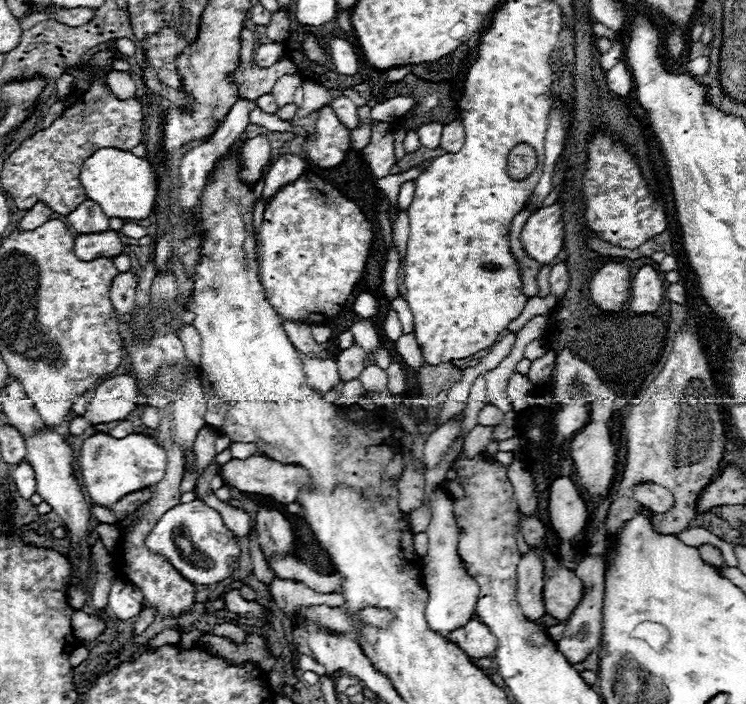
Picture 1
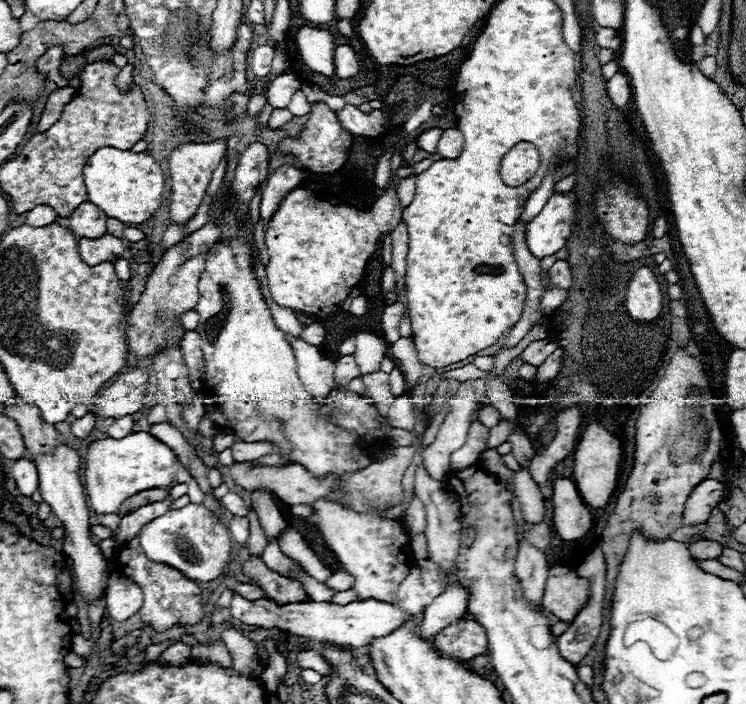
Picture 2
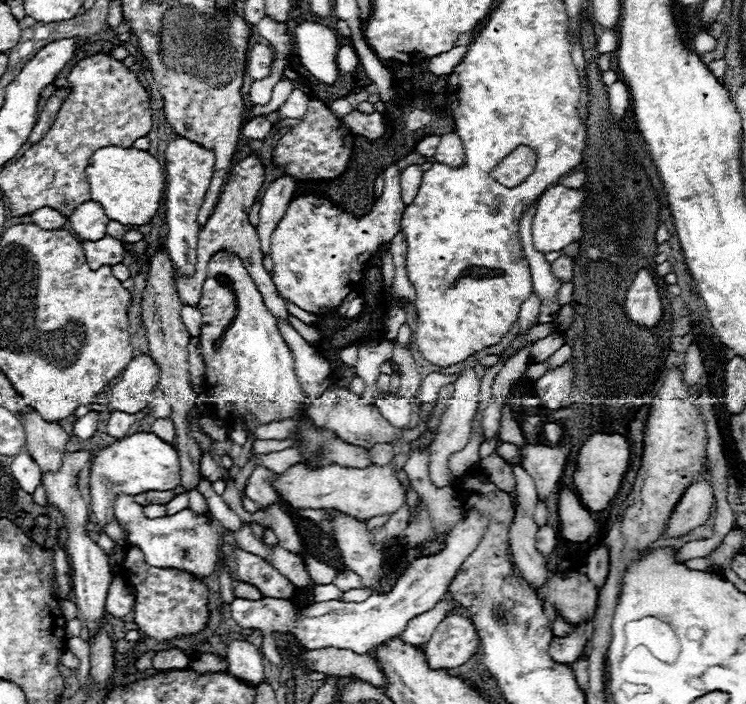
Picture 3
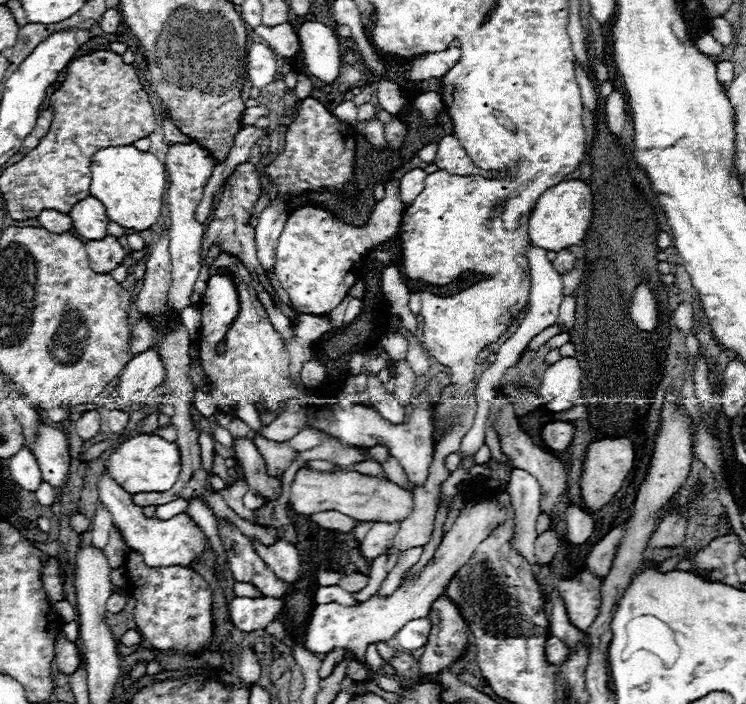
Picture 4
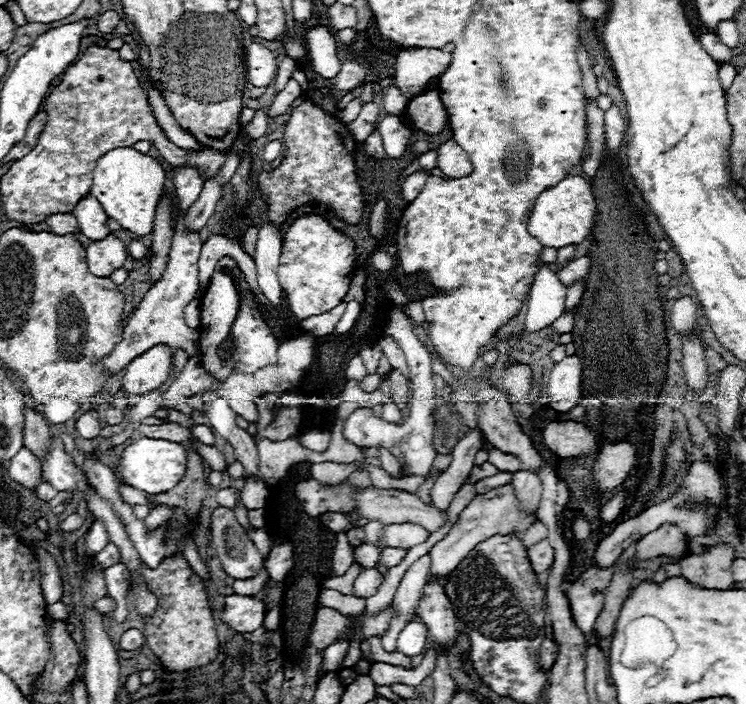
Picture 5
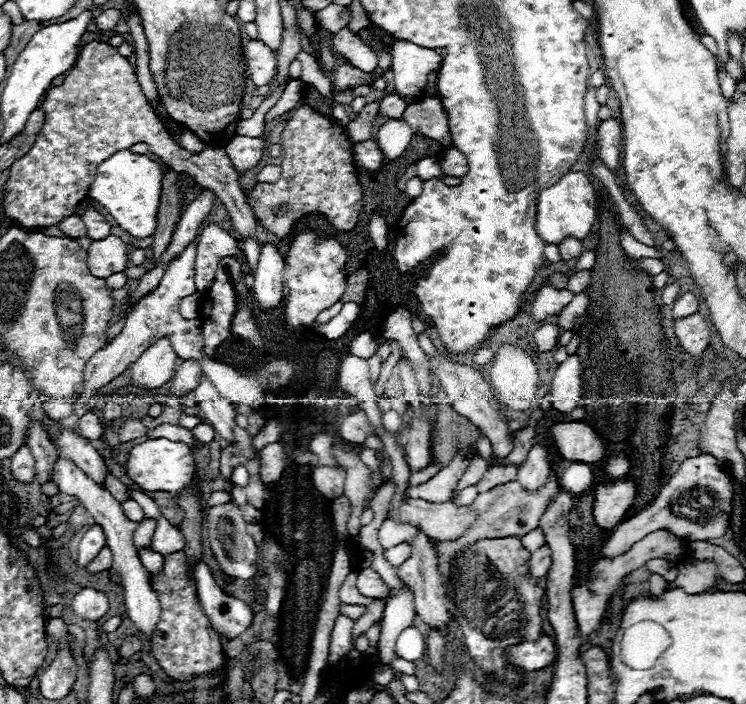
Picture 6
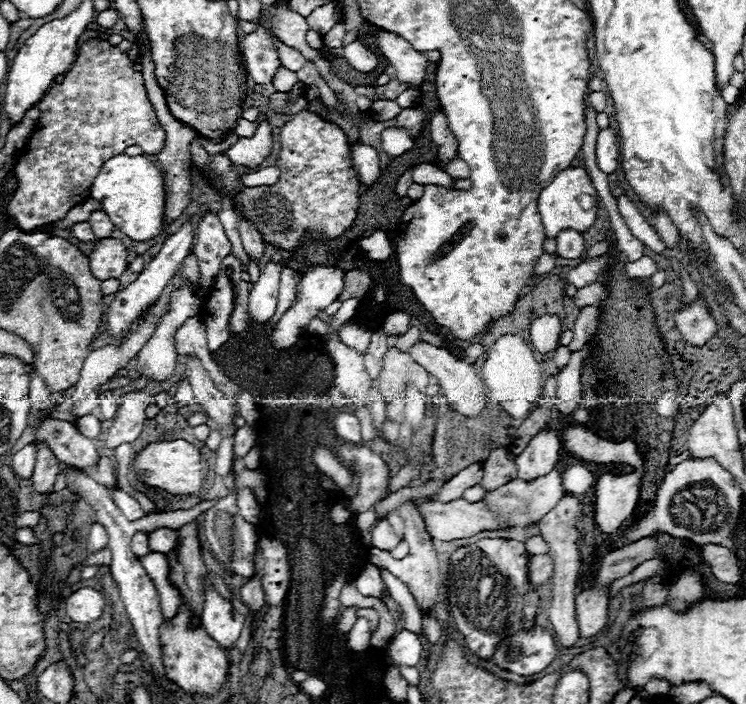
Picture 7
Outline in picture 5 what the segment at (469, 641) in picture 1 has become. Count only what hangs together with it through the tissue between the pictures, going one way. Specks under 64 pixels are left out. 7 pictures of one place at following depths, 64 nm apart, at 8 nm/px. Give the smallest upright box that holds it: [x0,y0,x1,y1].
[368,580,458,686]

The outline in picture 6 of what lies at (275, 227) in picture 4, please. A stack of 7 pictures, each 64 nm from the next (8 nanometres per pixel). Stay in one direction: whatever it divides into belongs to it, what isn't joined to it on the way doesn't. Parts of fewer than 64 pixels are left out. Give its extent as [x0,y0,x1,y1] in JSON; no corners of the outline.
[252,244,284,310]

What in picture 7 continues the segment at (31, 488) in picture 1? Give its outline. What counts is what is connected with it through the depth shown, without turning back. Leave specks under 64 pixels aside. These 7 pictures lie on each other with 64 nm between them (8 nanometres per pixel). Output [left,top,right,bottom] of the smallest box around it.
[12,444,36,478]

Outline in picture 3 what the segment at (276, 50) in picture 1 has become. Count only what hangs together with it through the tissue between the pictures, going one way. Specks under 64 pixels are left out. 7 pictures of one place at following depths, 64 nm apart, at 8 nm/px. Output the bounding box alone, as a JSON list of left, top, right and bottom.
[246,44,274,80]

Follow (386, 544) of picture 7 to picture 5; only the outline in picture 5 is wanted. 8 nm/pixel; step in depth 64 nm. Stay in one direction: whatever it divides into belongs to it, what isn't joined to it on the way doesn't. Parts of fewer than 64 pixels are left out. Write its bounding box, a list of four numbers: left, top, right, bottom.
[384,524,430,548]

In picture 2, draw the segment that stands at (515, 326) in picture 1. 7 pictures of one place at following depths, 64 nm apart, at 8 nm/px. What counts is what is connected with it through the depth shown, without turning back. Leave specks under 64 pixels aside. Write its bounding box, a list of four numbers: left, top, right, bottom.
[540,288,568,314]

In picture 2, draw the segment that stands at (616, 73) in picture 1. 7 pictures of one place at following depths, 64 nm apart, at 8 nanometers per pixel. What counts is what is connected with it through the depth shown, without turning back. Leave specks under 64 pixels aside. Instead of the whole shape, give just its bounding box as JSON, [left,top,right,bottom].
[608,72,632,110]

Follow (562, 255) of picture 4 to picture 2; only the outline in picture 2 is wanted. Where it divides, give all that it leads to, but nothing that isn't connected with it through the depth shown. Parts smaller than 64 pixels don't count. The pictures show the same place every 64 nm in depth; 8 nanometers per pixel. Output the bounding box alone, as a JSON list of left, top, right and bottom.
[550,260,572,288]

